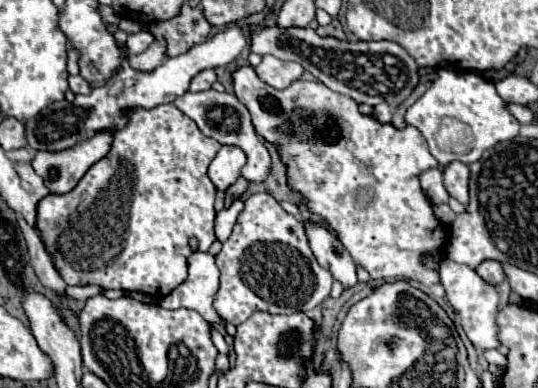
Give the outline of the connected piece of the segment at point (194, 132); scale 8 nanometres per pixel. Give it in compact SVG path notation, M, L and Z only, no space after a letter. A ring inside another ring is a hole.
M160 104L150 110L136 108L130 122L114 136L110 154L98 160L72 192L50 194L38 202L36 228L64 282L68 286L98 284L104 290L114 288L142 292L158 300L180 286L188 276L188 256L192 254L192 248L188 246L190 236L200 240L200 252L208 252L216 240L216 186L210 182L206 170L220 148L220 142L206 138L198 126L194 126L194 122L190 122L190 118L186 118L174 104ZM92 192L100 192L102 196L108 194L106 200L120 200L124 204L118 206L116 214L118 234L110 234L108 246L116 246L114 242L128 238L128 232L134 234L130 234L130 250L94 250L90 252L90 258L102 266L78 266L78 250L58 250L56 230L60 222L68 220ZM134 222L142 224L134 226Z

